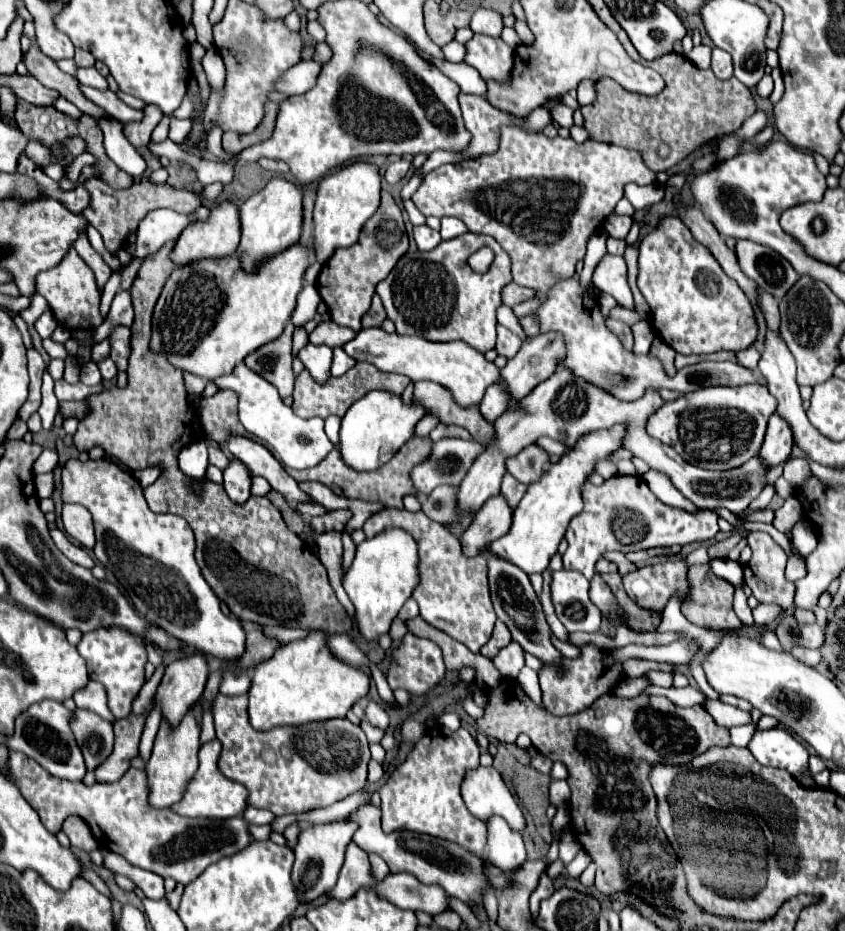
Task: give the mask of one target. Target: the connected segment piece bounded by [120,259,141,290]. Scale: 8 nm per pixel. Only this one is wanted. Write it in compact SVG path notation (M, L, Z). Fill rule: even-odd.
M133 259L132 262L125 267L121 274L120 289L129 290L131 288L140 267L141 261L137 259Z

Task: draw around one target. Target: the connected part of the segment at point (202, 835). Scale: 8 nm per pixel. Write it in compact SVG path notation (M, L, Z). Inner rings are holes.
M9 753L9 767L13 783L19 787L25 801L39 813L43 825L57 833L61 823L69 815L79 815L91 829L99 847L123 855L131 865L153 871L161 877L173 877L187 885L205 867L219 859L241 851L251 843L243 817L233 819L185 819L171 809L151 809L147 805L147 777L145 771L129 767L119 781L93 783L87 787L83 781L69 783L69 779L57 779L39 767L37 761L23 753Z

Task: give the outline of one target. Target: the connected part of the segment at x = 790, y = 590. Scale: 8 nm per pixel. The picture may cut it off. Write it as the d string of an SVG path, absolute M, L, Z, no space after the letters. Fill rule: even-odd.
M753 531L747 535L747 542L752 550L752 556L749 562L744 565L744 579L747 586L751 589L754 597L757 597L759 603L777 603L785 611L793 607L793 595L795 595L795 585L785 579L785 563L787 555L785 551L771 539L771 535L765 532ZM773 555L773 557L771 557ZM779 555L779 561L777 561Z

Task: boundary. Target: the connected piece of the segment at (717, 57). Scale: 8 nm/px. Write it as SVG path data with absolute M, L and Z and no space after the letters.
M715 47L713 57L711 57L711 71L717 75L717 79L729 79L733 75L731 55L727 51L721 51Z

